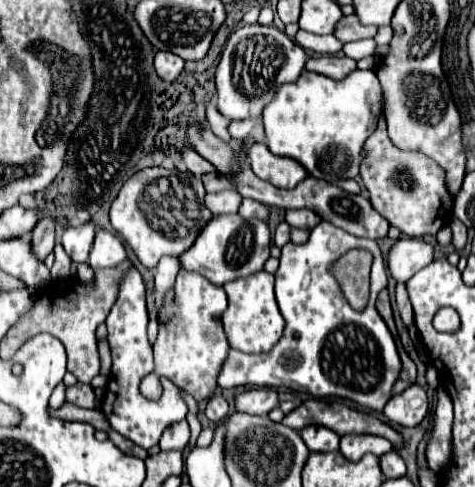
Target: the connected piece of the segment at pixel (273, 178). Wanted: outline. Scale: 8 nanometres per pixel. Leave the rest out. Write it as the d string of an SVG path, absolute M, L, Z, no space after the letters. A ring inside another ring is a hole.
M253 143L249 147L249 165L259 179L285 189L293 189L307 177L307 171L301 163L289 157L273 155L263 143Z

